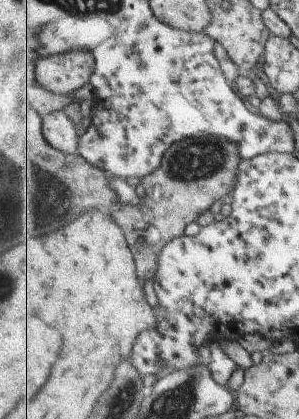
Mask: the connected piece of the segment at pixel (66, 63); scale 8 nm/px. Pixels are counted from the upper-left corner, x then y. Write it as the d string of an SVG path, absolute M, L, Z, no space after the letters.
M74 47L66 53L38 59L36 80L54 94L70 95L91 82L95 64L92 51Z

